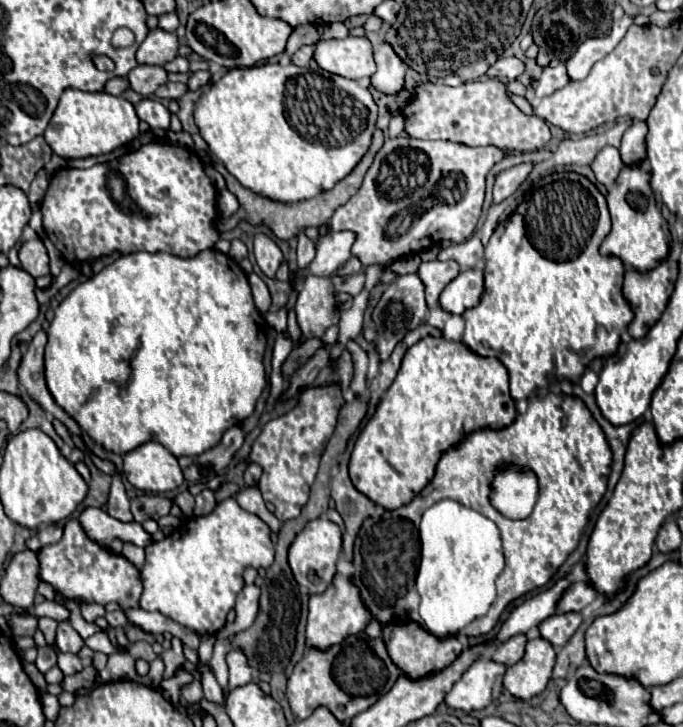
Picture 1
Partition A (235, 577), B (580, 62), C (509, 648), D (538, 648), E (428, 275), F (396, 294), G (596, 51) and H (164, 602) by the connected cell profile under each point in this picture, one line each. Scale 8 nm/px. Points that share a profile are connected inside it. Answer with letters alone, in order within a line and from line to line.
A H
B G
C
D
E
F

